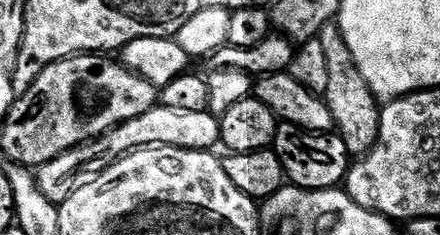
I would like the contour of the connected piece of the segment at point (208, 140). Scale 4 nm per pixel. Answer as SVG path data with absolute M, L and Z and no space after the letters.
M157 104L150 112L142 112L142 116L134 116L134 120L126 120L118 124L99 138L93 138L90 142L84 142L80 146L54 156L54 160L50 160L45 166L35 171L36 185L49 200L59 204L69 198L73 191L71 185L60 186L60 182L74 177L75 174L84 174L80 176L101 174L117 158L123 158L132 150L141 150L144 146L173 146L187 150L211 151L212 145L217 145L219 142L220 118L217 115L210 114L207 110L182 112L178 108L166 108Z

